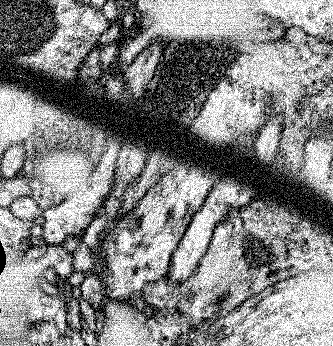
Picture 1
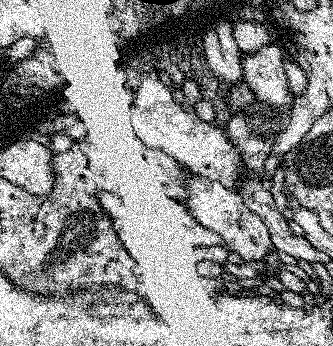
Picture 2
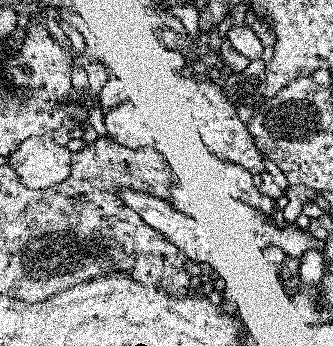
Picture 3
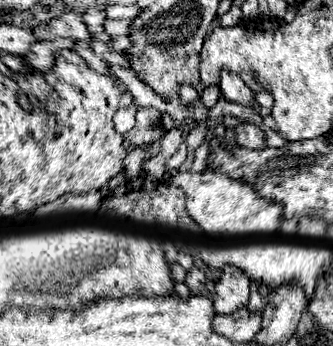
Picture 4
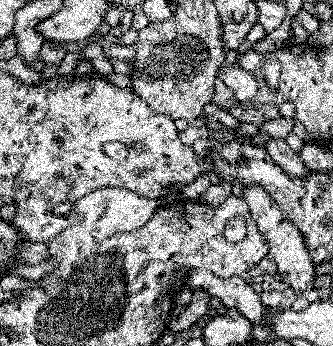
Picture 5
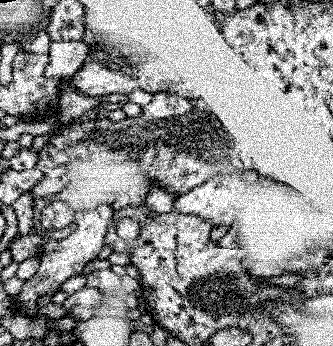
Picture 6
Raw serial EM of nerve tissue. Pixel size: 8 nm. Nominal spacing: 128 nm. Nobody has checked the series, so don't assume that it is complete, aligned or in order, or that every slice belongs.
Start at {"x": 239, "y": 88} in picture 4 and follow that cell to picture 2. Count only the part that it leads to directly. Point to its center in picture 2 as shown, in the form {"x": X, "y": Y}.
{"x": 265, "y": 74}

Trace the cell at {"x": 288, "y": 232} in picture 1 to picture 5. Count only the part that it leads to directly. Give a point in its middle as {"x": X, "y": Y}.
{"x": 115, "y": 280}

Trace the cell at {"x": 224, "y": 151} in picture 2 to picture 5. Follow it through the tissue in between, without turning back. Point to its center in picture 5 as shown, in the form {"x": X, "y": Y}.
{"x": 285, "y": 247}

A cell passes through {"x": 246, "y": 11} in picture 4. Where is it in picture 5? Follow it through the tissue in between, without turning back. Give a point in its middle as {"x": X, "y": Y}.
{"x": 270, "y": 12}

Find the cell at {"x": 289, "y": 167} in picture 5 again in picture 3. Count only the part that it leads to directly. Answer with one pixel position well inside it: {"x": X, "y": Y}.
{"x": 238, "y": 63}

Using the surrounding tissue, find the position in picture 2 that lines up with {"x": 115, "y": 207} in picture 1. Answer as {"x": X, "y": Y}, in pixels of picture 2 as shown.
{"x": 265, "y": 201}

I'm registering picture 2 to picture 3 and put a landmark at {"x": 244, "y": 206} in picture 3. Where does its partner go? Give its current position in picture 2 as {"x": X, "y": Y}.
{"x": 242, "y": 239}

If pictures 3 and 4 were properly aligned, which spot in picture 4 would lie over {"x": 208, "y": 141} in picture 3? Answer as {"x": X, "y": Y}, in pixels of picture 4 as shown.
{"x": 188, "y": 208}

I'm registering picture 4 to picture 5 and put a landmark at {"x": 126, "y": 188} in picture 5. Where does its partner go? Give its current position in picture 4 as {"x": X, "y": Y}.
{"x": 86, "y": 190}

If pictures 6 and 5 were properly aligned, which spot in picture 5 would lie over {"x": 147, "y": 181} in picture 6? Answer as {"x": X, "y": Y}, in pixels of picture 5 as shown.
{"x": 186, "y": 205}

